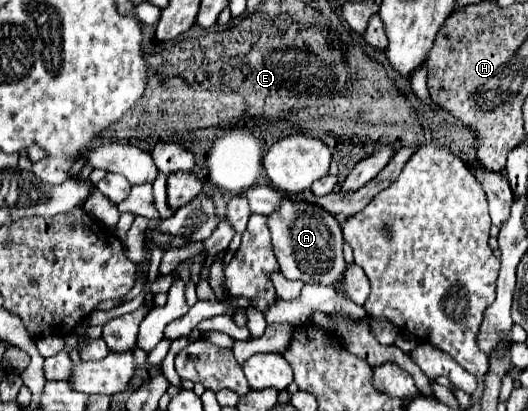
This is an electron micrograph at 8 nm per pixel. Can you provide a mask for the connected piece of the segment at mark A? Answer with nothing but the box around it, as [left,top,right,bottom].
[269,201,345,285]

